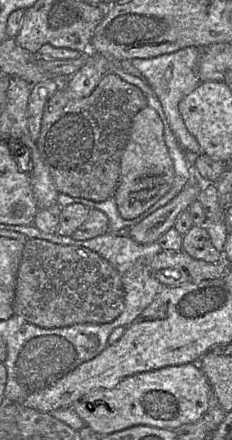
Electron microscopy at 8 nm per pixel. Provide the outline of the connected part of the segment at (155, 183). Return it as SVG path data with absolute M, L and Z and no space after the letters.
M146 106L132 119L129 139L121 158L119 182L113 195L121 217L132 220L144 213L172 188L174 177L162 120L155 109Z

